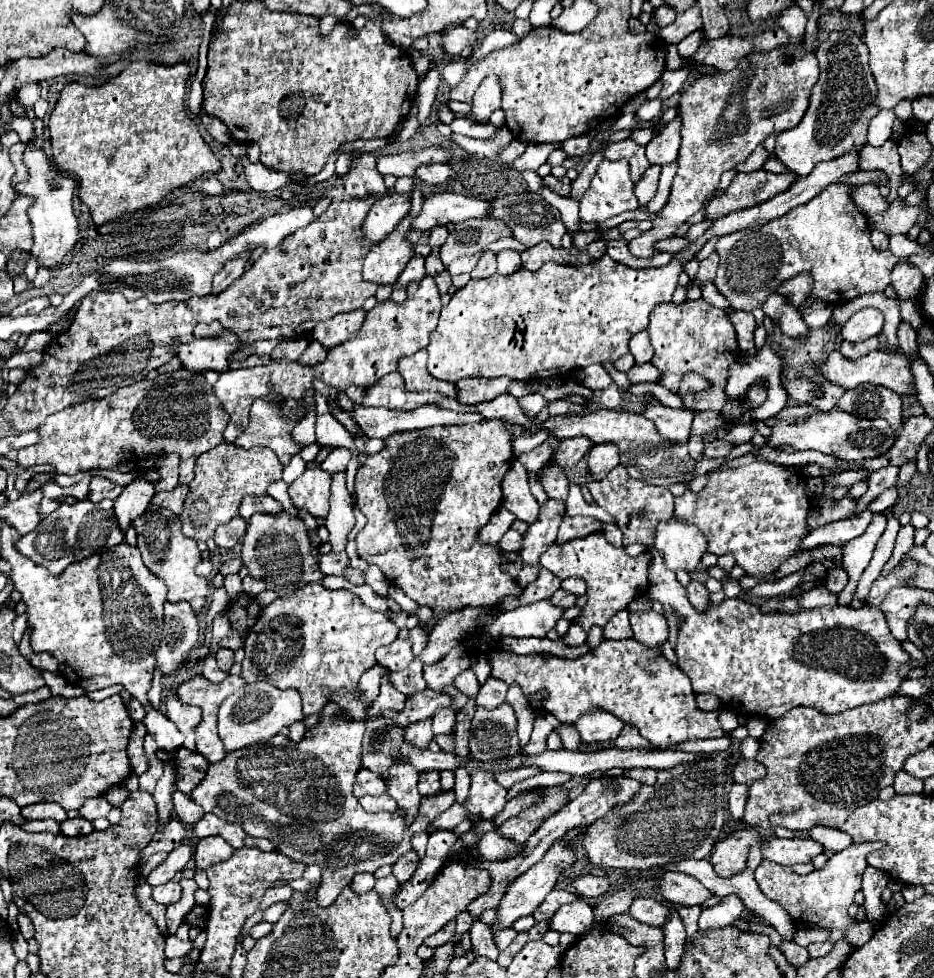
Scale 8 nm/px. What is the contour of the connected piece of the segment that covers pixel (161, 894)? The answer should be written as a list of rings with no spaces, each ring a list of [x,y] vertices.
[[[167,882],[163,886],[157,886],[153,888],[153,900],[159,902],[159,904],[173,904],[181,898],[181,886],[175,884],[175,882]]]

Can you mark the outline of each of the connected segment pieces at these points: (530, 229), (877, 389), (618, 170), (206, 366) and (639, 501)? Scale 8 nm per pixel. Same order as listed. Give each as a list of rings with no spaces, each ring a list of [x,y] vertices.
[[[523,192],[523,194],[505,194],[493,200],[493,214],[489,214],[493,218],[503,220],[511,230],[513,230],[513,238],[519,240],[521,244],[525,244],[527,248],[539,244],[539,242],[549,242],[551,246],[559,248],[561,246],[561,238],[567,232],[567,228],[561,222],[559,210],[553,208],[551,204],[547,204],[539,194],[533,192]]]
[[[857,386],[853,390],[845,390],[837,408],[857,416],[857,418],[885,418],[891,430],[901,426],[901,396],[883,386]]]
[[[603,160],[599,164],[589,190],[581,200],[579,216],[583,222],[603,222],[621,212],[639,208],[627,168],[629,164],[625,160]]]
[[[223,330],[219,336],[213,338],[193,338],[189,344],[181,344],[175,350],[175,356],[181,360],[183,368],[191,372],[227,372],[231,356],[235,350],[243,346],[241,338],[231,330]]]
[[[617,466],[609,472],[607,478],[603,480],[587,480],[587,488],[593,496],[593,500],[605,508],[613,518],[619,530],[623,532],[623,544],[643,544],[643,546],[653,546],[657,526],[661,522],[669,522],[673,518],[673,494],[665,486],[653,486],[647,484],[645,480],[635,480],[627,474],[623,466]]]

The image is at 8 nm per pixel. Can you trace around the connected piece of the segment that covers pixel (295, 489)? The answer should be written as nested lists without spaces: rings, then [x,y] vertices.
[[[307,468],[291,486],[289,496],[299,510],[307,510],[317,518],[325,518],[329,512],[329,496],[331,496],[331,474],[321,468]]]

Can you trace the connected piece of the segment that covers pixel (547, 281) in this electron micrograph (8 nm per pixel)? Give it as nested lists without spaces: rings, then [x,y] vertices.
[[[859,152],[843,154],[841,158],[819,162],[811,174],[799,176],[789,190],[761,202],[761,206],[737,210],[715,220],[707,234],[695,240],[685,252],[675,254],[671,264],[663,268],[637,270],[605,254],[585,266],[547,262],[537,272],[521,268],[509,276],[493,274],[491,278],[469,280],[441,310],[439,324],[429,338],[429,374],[449,382],[467,376],[537,380],[569,376],[573,370],[591,364],[615,362],[629,352],[627,344],[631,336],[645,330],[653,306],[671,300],[683,262],[691,260],[709,238],[725,236],[755,224],[767,224],[807,204],[827,184],[837,182],[847,172],[857,172],[857,154]]]

